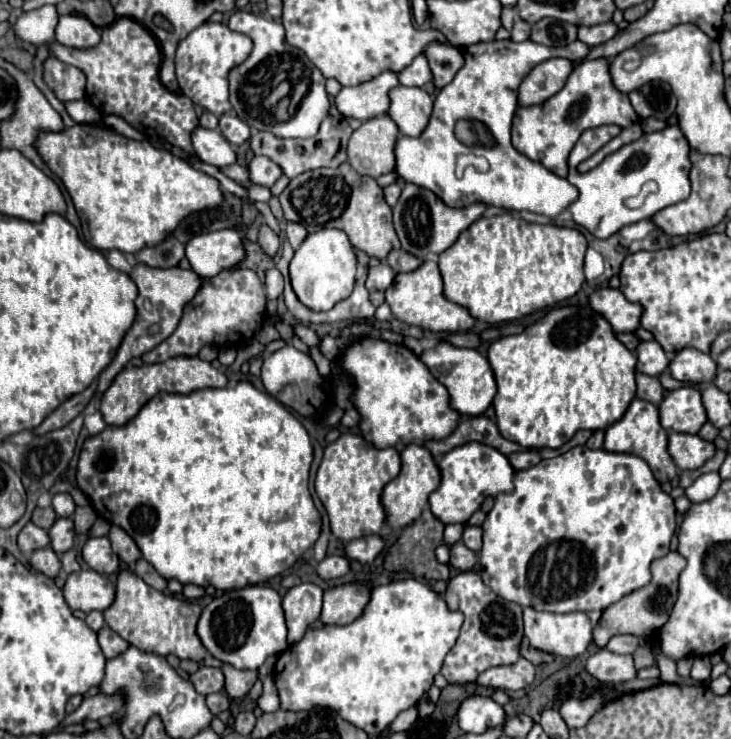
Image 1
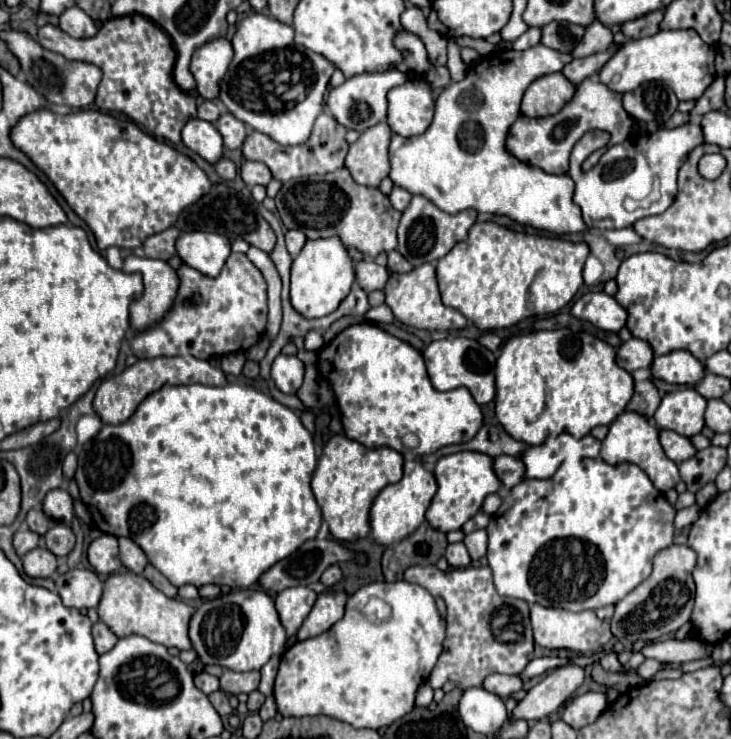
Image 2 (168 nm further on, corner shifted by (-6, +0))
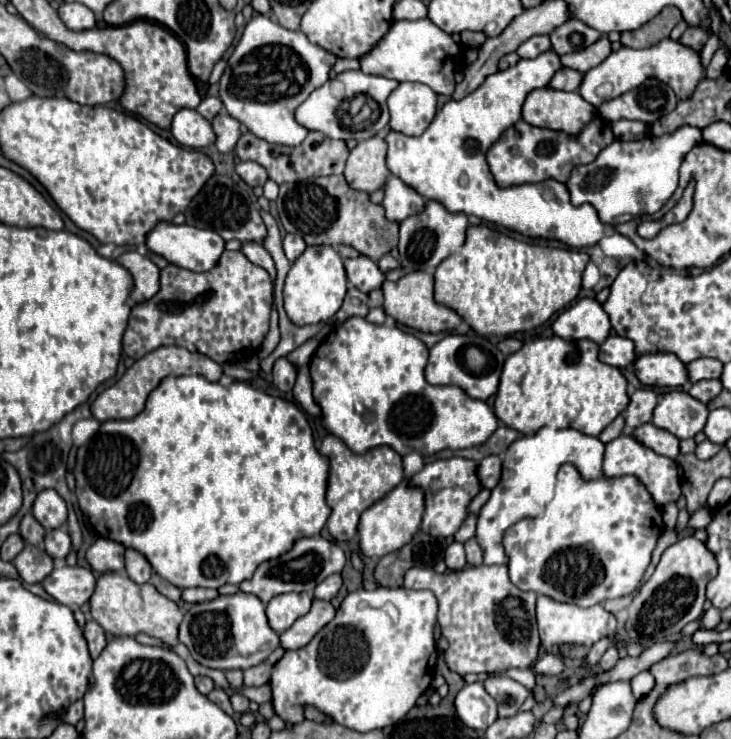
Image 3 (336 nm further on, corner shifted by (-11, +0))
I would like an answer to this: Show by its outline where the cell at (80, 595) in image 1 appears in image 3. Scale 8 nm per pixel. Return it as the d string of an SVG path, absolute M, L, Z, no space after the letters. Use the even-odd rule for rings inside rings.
M60 567L54 569L44 581L44 589L66 607L82 607L90 601L96 589L96 577L86 567Z

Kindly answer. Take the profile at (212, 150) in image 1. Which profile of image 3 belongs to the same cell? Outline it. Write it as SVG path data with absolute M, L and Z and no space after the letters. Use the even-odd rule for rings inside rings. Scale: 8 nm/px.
M180 109L174 115L170 131L180 145L190 149L204 149L214 145L216 141L210 121L200 117L200 113L196 113L194 109Z

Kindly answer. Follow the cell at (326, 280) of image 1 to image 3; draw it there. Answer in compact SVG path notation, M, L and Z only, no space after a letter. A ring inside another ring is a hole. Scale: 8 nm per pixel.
M306 247L294 261L284 285L284 309L294 325L312 325L330 319L342 305L346 295L346 269L340 253L334 247Z

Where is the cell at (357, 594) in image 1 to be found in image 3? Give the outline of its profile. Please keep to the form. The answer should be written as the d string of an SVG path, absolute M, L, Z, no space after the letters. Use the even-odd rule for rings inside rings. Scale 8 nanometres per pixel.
M312 601L312 609L300 617L288 631L280 635L280 645L284 649L300 649L312 641L312 637L332 621L336 615L336 607L330 601Z

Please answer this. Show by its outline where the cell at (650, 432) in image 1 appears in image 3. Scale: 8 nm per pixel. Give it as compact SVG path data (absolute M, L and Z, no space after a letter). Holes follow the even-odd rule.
M622 433L614 441L606 443L604 453L604 475L606 477L622 477L622 475L636 475L646 489L652 493L654 501L658 505L666 505L670 501L676 501L680 497L680 479L678 479L678 467L674 459L668 459L664 455L654 453L652 449L644 447L634 435Z

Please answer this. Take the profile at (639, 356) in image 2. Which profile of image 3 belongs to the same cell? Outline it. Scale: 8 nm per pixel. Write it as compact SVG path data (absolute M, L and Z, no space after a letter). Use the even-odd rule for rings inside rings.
M612 335L600 345L600 361L602 363L608 363L608 365L622 369L622 367L634 365L636 357L638 357L636 347L626 337Z

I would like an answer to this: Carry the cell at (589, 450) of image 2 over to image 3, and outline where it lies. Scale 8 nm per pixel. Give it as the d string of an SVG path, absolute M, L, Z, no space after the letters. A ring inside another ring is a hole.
M542 427L532 437L522 437L514 441L506 457L502 461L502 479L492 489L488 503L478 513L478 529L476 537L484 549L484 565L506 563L506 555L502 549L502 533L520 521L522 517L540 517L544 513L546 503L550 501L550 493L554 493L554 479L560 465L574 463L584 479L594 479L602 475L602 457L604 457L604 443L598 437L580 435L576 431L570 433L556 433L550 427Z

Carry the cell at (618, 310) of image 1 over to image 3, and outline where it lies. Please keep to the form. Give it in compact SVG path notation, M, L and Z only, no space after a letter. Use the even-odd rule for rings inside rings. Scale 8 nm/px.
M578 299L576 305L570 305L552 325L554 333L564 339L590 339L594 343L604 343L610 335L608 313L604 313L602 303L596 299Z

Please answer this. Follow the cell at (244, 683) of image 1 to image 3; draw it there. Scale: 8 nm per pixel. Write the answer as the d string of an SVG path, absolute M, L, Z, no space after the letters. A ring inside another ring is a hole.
M266 663L250 667L244 671L244 685L246 687L260 687L270 679L270 667Z

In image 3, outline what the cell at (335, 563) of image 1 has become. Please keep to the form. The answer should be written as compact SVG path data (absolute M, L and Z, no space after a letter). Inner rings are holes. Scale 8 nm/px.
M334 573L332 577L326 577L326 579L314 589L314 597L324 599L324 601L330 601L330 599L338 593L340 587L342 587L342 575Z

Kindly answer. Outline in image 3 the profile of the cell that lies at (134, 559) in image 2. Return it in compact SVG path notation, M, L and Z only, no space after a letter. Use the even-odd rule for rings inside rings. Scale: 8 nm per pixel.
M126 549L126 571L128 571L130 579L136 583L146 583L152 575L152 567L150 567L148 559L142 553L138 553L136 549Z

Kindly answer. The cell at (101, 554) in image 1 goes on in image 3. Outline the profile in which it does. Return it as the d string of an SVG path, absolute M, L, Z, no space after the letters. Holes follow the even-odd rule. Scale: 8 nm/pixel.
M100 537L88 551L86 559L90 567L98 573L108 573L108 571L124 571L124 551L126 547L120 545L118 541L104 539Z

